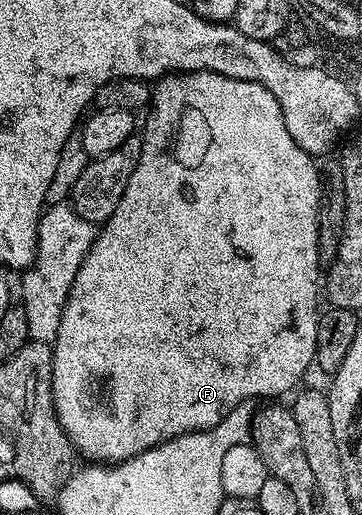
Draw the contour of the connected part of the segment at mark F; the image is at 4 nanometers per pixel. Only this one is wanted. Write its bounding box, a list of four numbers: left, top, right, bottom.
[51,70,321,464]

